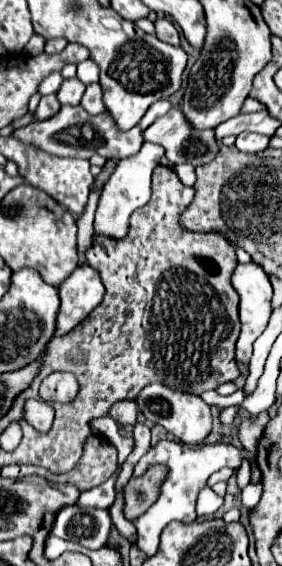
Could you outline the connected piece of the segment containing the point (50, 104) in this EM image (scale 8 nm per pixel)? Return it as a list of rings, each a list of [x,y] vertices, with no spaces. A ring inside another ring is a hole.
[[[44,95],[40,99],[40,105],[36,109],[36,119],[48,119],[52,117],[54,113],[58,113],[60,109],[60,103],[58,103],[58,97],[56,95]]]

